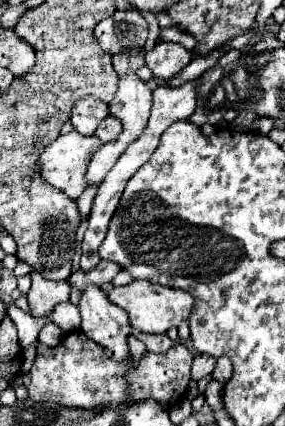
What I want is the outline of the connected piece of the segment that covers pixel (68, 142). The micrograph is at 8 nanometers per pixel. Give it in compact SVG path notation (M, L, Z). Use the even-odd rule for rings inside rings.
M70 131L68 135L60 135L56 141L52 141L40 155L40 177L42 181L46 181L48 185L64 191L70 199L78 199L86 187L86 167L90 161L90 155L102 145L102 141L92 135L92 137L84 137L78 131Z

